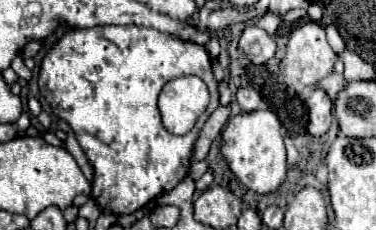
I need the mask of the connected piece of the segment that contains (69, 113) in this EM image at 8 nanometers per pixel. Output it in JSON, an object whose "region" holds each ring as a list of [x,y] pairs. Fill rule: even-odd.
{"region":[[[135,26],[69,30],[67,36],[45,54],[39,72],[39,88],[49,100],[53,114],[71,126],[95,168],[91,196],[103,210],[117,214],[143,208],[151,198],[173,190],[187,176],[193,142],[205,120],[219,106],[211,58],[203,46]],[[187,74],[203,78],[209,86],[211,108],[207,108],[189,134],[173,136],[159,120],[157,96],[165,82]]]}

